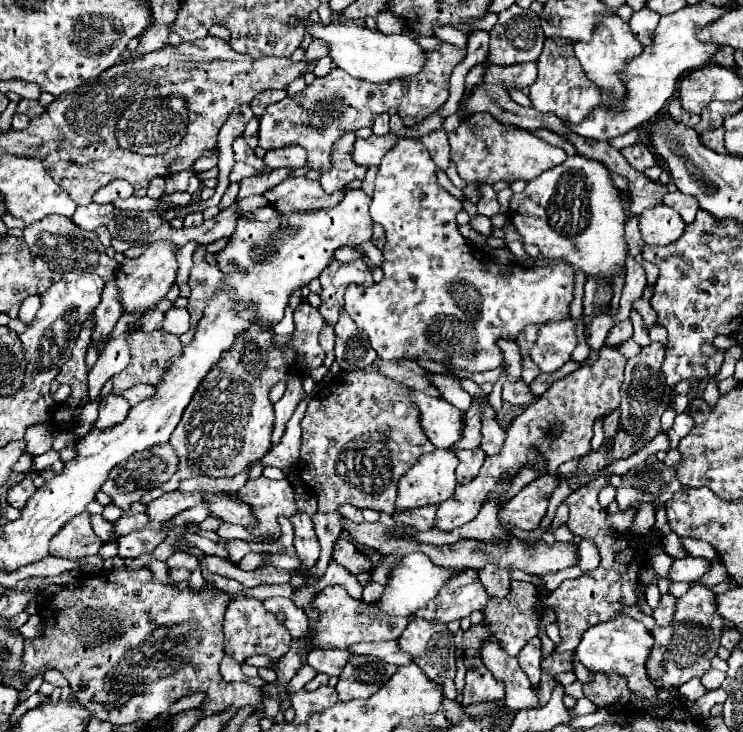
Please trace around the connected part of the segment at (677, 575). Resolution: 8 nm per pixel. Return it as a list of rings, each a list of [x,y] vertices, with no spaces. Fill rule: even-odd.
[[[684,557],[684,559],[674,559],[672,569],[670,569],[670,581],[686,581],[686,583],[696,583],[704,573],[710,571],[710,561],[702,557]]]

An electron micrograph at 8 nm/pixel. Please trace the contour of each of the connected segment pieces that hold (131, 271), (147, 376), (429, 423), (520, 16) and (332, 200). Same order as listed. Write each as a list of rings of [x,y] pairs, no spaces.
[[[156,241],[136,259],[126,259],[116,275],[120,287],[120,301],[124,303],[124,311],[146,311],[150,305],[158,303],[174,285],[178,261],[176,261],[178,247],[172,241]]]
[[[134,329],[130,335],[128,335],[128,345],[130,345],[130,365],[116,373],[112,377],[112,385],[114,389],[118,389],[118,395],[122,395],[128,387],[134,387],[134,385],[152,385],[152,387],[158,387],[162,383],[162,377],[164,373],[170,369],[172,365],[172,359],[180,357],[182,355],[182,343],[176,335],[164,331],[164,329],[158,329],[158,331],[138,331]]]
[[[412,391],[412,403],[416,403],[420,409],[424,433],[438,449],[452,447],[462,437],[464,411],[444,399],[428,397],[420,391]]]
[[[512,5],[510,9],[502,11],[498,15],[498,23],[490,31],[490,55],[488,61],[494,65],[514,65],[514,63],[526,63],[536,61],[542,53],[544,45],[544,31],[540,27],[540,15],[532,9],[522,9],[518,5]]]
[[[292,177],[292,179],[284,179],[264,197],[278,213],[292,215],[292,213],[306,213],[306,211],[336,207],[336,203],[344,199],[344,195],[346,195],[346,189],[338,189],[336,193],[328,195],[324,193],[318,181],[310,181],[306,177]]]

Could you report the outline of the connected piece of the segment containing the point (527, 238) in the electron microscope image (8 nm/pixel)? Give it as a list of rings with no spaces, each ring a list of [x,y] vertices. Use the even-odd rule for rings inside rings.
[[[572,155],[558,167],[548,169],[540,177],[528,181],[524,193],[510,199],[510,217],[524,243],[536,245],[546,259],[568,261],[588,277],[612,285],[616,275],[624,269],[628,257],[628,245],[624,241],[624,225],[628,219],[626,207],[628,199],[624,199],[622,191],[614,187],[612,171],[604,163],[588,159],[584,155]]]

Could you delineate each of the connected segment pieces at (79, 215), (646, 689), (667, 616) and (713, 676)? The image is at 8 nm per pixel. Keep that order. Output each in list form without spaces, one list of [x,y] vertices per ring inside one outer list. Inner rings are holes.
[[[90,203],[86,207],[78,207],[76,213],[72,215],[72,221],[78,227],[84,227],[88,231],[94,231],[100,225],[108,225],[112,221],[112,217],[114,217],[114,211],[116,211],[116,207],[112,203],[108,203],[108,205]]]
[[[620,617],[620,619],[612,619],[608,623],[598,623],[598,625],[588,627],[580,645],[576,647],[576,657],[582,665],[586,665],[594,673],[622,675],[632,693],[654,701],[654,699],[658,699],[660,689],[652,683],[652,679],[646,671],[646,661],[650,657],[652,647],[654,647],[654,637],[640,621],[630,619],[630,617]]]
[[[662,595],[662,603],[658,609],[654,609],[654,619],[660,627],[668,627],[674,621],[676,611],[676,597],[674,595]]]
[[[710,669],[710,671],[706,671],[706,673],[702,675],[700,681],[702,681],[702,685],[704,685],[708,691],[712,691],[712,689],[716,689],[716,687],[722,685],[724,673],[722,673],[722,671],[716,671],[716,669]]]

